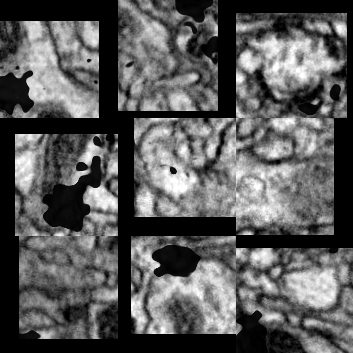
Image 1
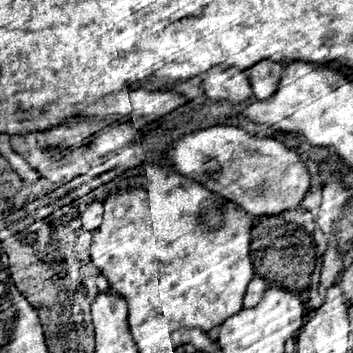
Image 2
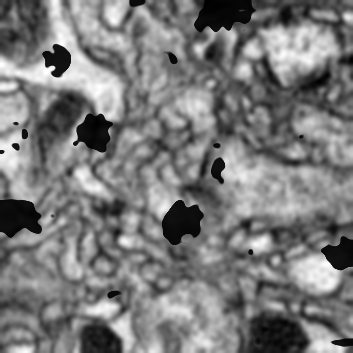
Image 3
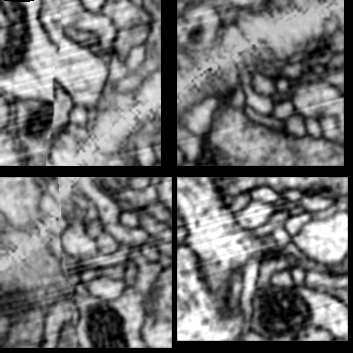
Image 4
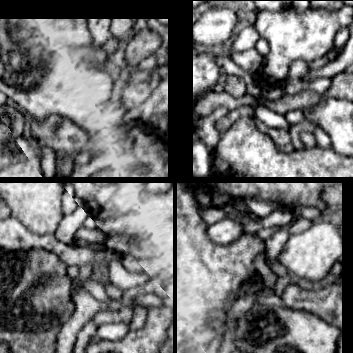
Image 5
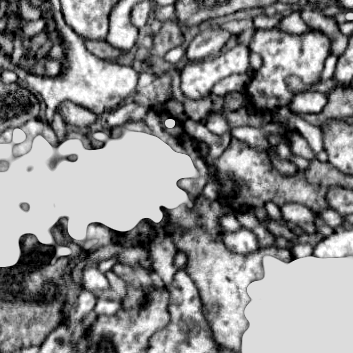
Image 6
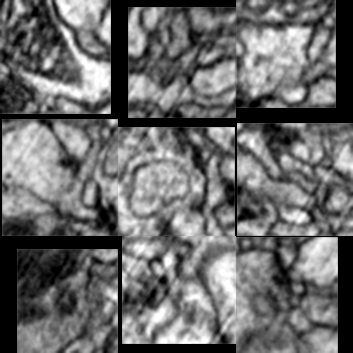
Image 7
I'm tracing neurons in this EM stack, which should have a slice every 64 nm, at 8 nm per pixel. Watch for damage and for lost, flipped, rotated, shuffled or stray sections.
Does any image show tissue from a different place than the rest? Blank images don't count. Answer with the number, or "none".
2

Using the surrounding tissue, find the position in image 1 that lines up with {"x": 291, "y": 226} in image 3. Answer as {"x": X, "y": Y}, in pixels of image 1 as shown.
{"x": 272, "y": 225}

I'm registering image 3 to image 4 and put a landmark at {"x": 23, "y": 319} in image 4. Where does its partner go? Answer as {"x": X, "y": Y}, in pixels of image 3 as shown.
{"x": 20, "y": 317}

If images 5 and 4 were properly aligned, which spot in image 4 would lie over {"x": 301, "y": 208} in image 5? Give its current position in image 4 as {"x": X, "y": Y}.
{"x": 326, "y": 191}

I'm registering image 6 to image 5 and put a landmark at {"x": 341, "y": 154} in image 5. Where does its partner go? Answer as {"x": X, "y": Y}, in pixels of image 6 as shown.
{"x": 336, "y": 171}

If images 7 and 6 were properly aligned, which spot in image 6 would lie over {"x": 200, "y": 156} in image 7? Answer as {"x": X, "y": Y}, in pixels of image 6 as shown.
{"x": 201, "y": 147}

